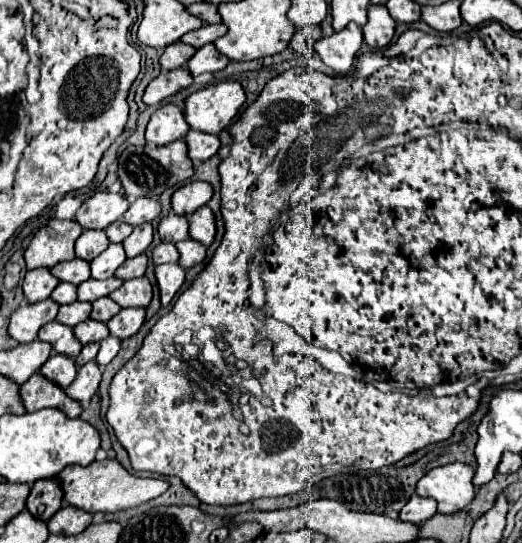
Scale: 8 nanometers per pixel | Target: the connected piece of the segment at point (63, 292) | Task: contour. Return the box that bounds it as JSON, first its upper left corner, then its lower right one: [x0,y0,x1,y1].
[52,282,76,304]

